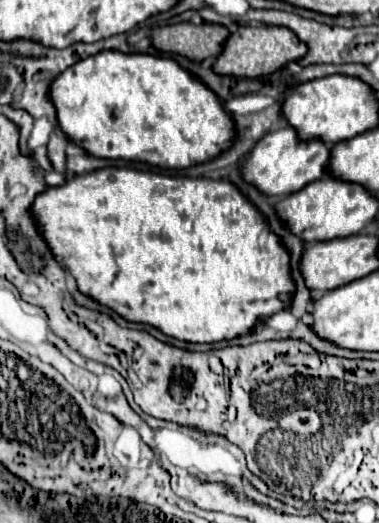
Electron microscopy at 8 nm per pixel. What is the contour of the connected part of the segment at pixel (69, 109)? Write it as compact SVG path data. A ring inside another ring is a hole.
M103 50L85 60L79 60L77 64L73 64L65 72L61 72L61 76L57 76L57 80L53 80L53 106L57 108L57 122L59 122L61 130L69 136L69 142L81 146L87 154L97 156L97 158L107 158L107 160L141 160L141 162L153 164L157 168L181 170L181 168L189 168L193 164L207 162L231 146L233 132L235 132L233 118L225 112L223 102L205 84L201 84L197 78L193 78L189 72L185 72L175 60L159 58L159 56L151 56L151 54L123 54L123 52L115 52L115 50Z

